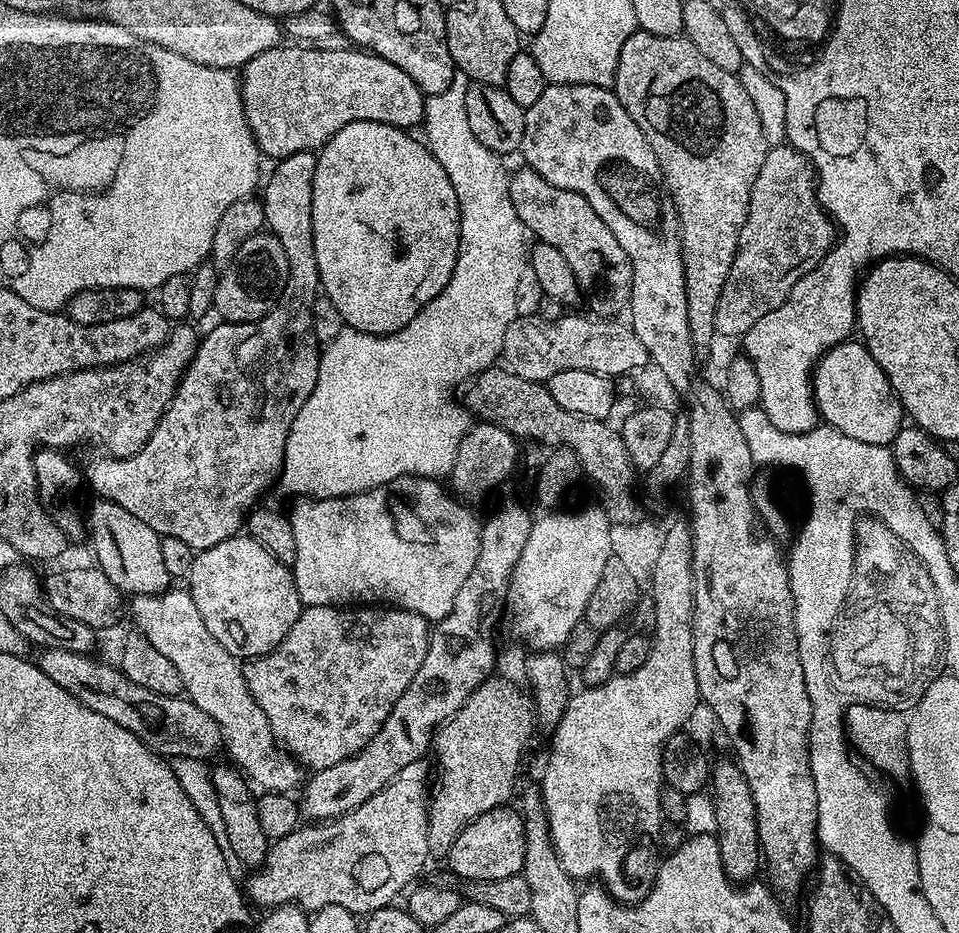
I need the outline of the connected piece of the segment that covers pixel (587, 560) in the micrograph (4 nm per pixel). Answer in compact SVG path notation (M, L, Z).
M593 506L581 512L564 512L565 510L548 510L537 515L532 522L530 538L520 555L520 561L514 566L514 574L508 581L507 611L512 612L512 632L532 650L563 649L570 630L584 619L584 611L591 594L597 589L602 570L613 555L610 542L610 521L603 508Z

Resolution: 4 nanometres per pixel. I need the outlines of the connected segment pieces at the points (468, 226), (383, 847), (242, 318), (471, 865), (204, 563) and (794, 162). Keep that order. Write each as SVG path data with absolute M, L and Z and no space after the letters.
M459 70L453 71L450 86L442 90L442 94L427 97L424 102L424 123L422 125L423 139L432 156L446 170L446 178L450 178L450 186L454 186L454 194L460 203L460 245L458 258L454 262L454 274L450 274L450 282L426 305L402 330L389 336L371 336L350 327L345 327L329 344L323 345L318 366L318 382L314 382L314 390L306 402L302 402L302 410L298 410L298 418L290 426L290 434L286 438L286 454L284 455L284 471L280 474L279 487L284 487L292 498L315 498L329 500L335 496L354 496L359 492L369 492L372 488L383 488L393 484L403 476L426 476L429 478L444 478L449 475L456 461L458 446L470 427L470 413L459 399L452 397L452 391L461 384L467 385L472 377L487 368L493 367L501 359L504 351L504 339L510 322L518 315L516 309L516 291L520 288L520 275L525 275L526 261L530 251L530 233L525 228L522 218L518 218L518 210L514 210L514 202L510 202L508 193L509 169L504 169L501 153L490 150L474 138L474 130L470 130L470 121L466 119L466 90L469 86L467 74Z
M415 763L410 766L405 766L402 770L398 770L396 777L382 790L378 790L378 794L374 794L374 798L366 798L366 802L362 802L362 806L350 810L345 816L340 816L337 820L309 823L307 826L295 828L290 834L286 834L282 839L275 841L275 843L269 847L268 857L264 859L263 864L249 875L252 877L248 880L248 888L246 884L247 899L251 901L253 905L255 905L254 903L261 904L261 906L264 907L264 910L276 909L281 905L297 905L308 914L314 913L320 908L325 908L326 906L342 906L354 914L367 914L374 910L378 910L379 908L389 907L389 905L395 901L392 899L394 899L400 891L403 893L405 889L413 883L411 880L423 870L424 863L426 863L427 860L430 860L430 853L427 850L430 776L429 773L427 776L420 767L421 765L419 763Z
M257 234L242 242L242 250L219 273L212 307L221 321L237 326L259 322L275 306L286 286L286 254L282 242L270 234Z
M494 806L486 814L474 818L454 838L454 846L450 846L446 857L446 864L452 872L462 880L470 879L500 879L510 878L511 875L521 875L524 870L524 859L526 858L526 838L524 837L524 818L519 811L512 806Z
M247 534L231 536L226 538L226 542L218 542L218 546L210 546L204 552L196 553L192 572L186 577L186 588L194 598L194 606L198 606L198 614L202 614L202 622L206 622L206 630L210 630L220 645L241 662L274 651L282 638L290 634L290 626L298 622L302 611L291 567L278 562L278 558L262 550L262 546L258 546L258 542L254 542Z
M791 146L769 147L766 158L762 162L762 170L758 170L758 178L754 178L754 190L750 194L750 206L746 214L746 222L738 238L738 250L734 254L734 262L730 266L730 274L726 278L726 286L722 290L722 298L718 298L716 311L716 331L721 337L736 336L742 338L770 310L778 310L782 302L790 294L790 290L826 254L836 243L838 229L831 216L820 205L816 197L816 178L814 169L804 157L803 152Z

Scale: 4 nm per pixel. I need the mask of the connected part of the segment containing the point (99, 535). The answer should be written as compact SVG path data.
M93 499L92 509L86 512L86 532L92 536L92 552L96 555L95 567L100 568L110 582L120 589L121 593L132 596L158 596L169 591L173 578L166 574L166 565L162 559L161 536L146 522L134 518L122 506L109 500Z

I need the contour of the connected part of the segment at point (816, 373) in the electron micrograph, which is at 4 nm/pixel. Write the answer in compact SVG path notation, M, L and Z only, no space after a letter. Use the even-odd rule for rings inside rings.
M852 338L842 344L835 344L829 352L825 352L820 357L812 374L812 397L816 399L819 419L827 427L846 434L846 438L858 438L858 442L891 445L893 438L899 434L906 416L904 409L900 407L900 399L896 397L896 392L890 386L882 366L874 362L874 358L863 343Z

